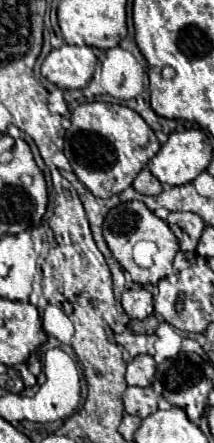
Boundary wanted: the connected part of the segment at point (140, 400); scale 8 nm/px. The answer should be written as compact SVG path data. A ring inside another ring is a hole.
M128 387L124 391L124 409L130 415L138 415L140 419L158 411L156 401L158 397L150 387Z

